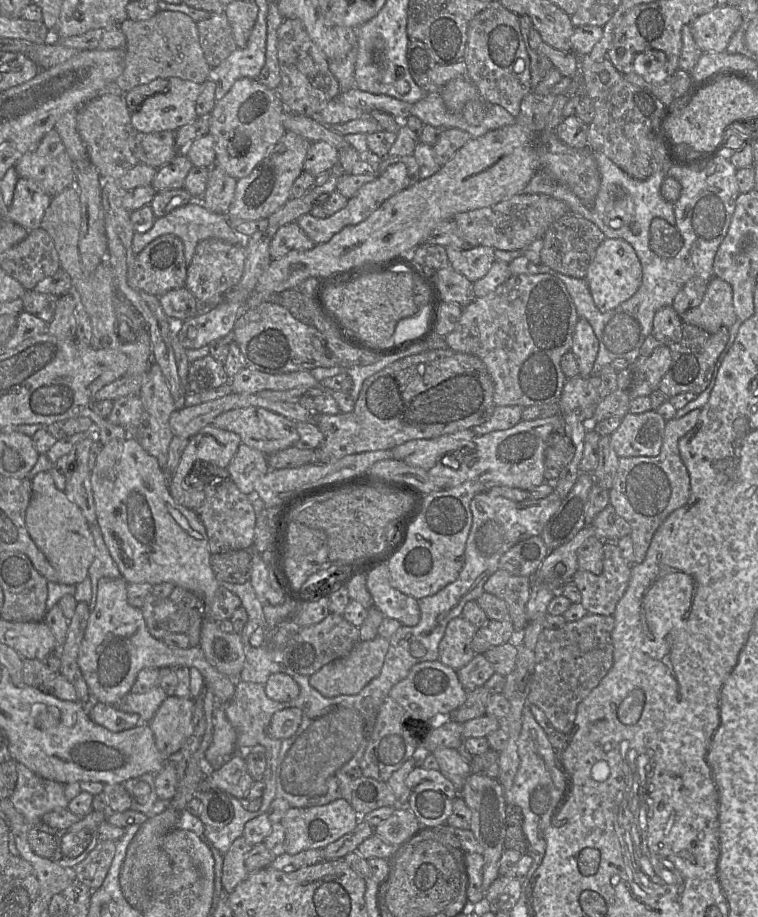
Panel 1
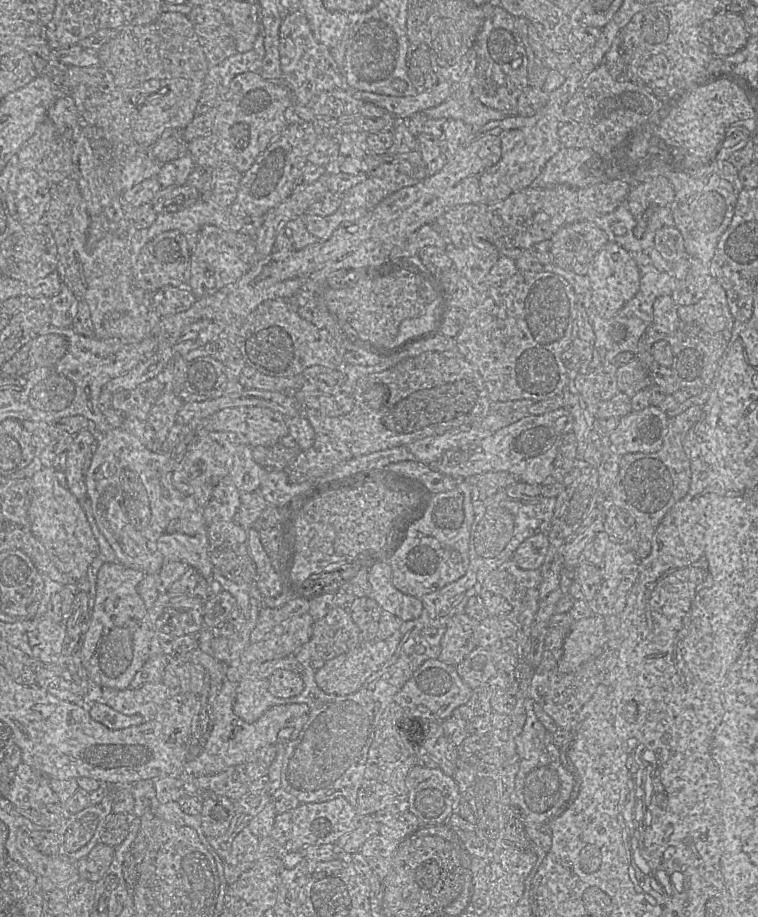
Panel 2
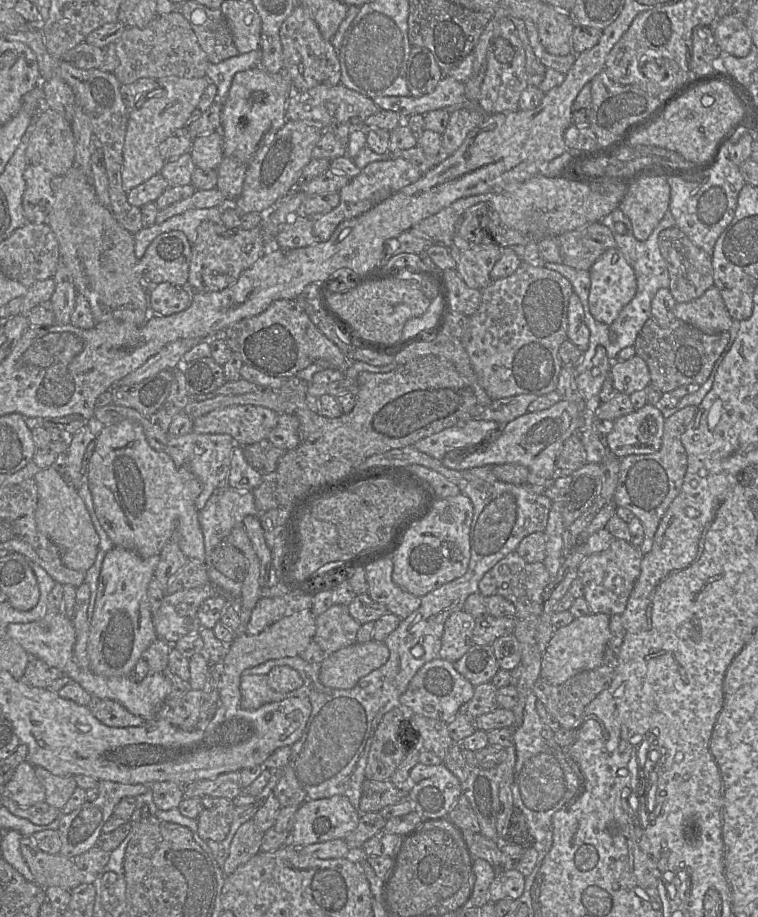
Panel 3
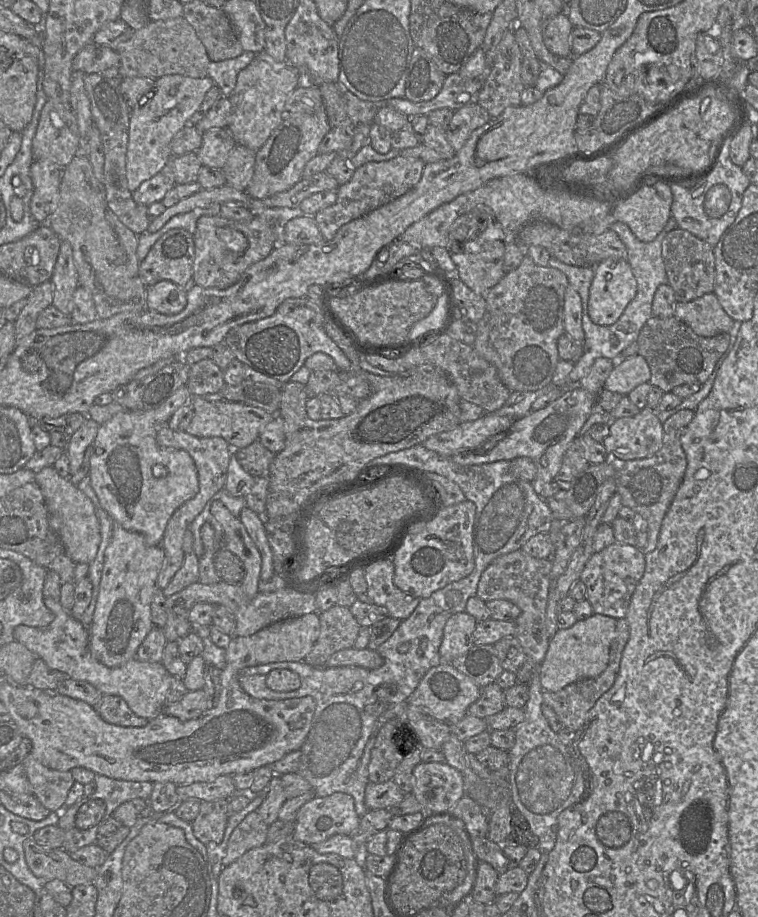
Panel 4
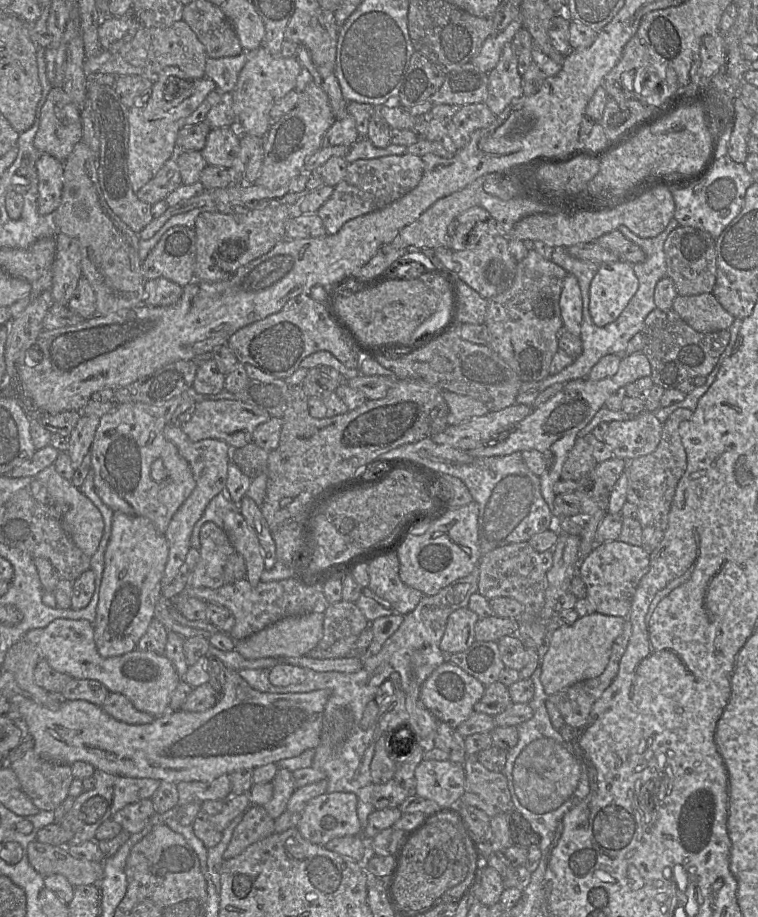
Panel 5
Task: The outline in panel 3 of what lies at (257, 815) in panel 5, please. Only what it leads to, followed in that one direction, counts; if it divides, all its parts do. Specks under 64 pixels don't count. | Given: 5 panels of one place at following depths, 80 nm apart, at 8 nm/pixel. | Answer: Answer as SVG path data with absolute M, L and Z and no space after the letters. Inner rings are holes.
M253 819L238 828L230 844L229 856L224 863L223 874L225 877L260 852L263 835L255 827Z

